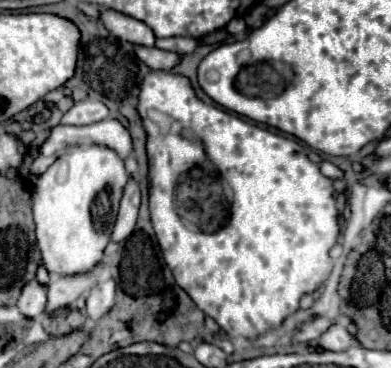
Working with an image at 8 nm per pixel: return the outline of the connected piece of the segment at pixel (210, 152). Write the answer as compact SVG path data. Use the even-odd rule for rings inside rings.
M151 70L147 74L147 78L143 78L141 82L141 90L139 90L139 104L137 104L137 112L141 116L141 122L143 122L143 128L145 128L145 134L147 134L147 160L149 160L149 210L151 222L153 222L153 228L155 228L155 234L157 234L157 242L163 250L163 258L167 262L167 266L171 268L173 276L175 276L175 282L193 298L193 302L207 314L211 316L221 328L223 332L229 336L229 338L245 338L245 340L253 340L253 338L259 338L263 334L267 334L269 330L273 328L279 328L291 314L295 314L299 310L299 300L303 294L313 294L315 290L321 288L321 284L329 278L331 270L333 270L333 258L331 258L331 248L335 246L335 238L339 236L339 210L337 210L337 200L333 196L333 182L323 176L319 172L319 166L315 162L311 162L303 150L301 144L285 138L285 136L279 136L275 132L269 132L265 128L259 128L255 124L249 124L247 120L239 118L237 114L233 112L227 112L223 108L217 108L217 106L209 106L205 104L197 94L195 94L195 88L191 86L191 80L183 74L175 74L175 72L167 72L167 70ZM181 128L191 128L195 132L195 138L199 138L203 144L195 144L193 140L181 136ZM205 158L211 158L215 162L215 166L219 168L221 176L231 184L233 192L235 192L235 198L233 198L233 204L231 204L231 222L227 228L221 228L213 234L203 234L203 232L189 232L181 218L177 216L175 208L173 208L173 196L175 196L175 184L177 184L177 178L191 170L195 164L201 164Z

